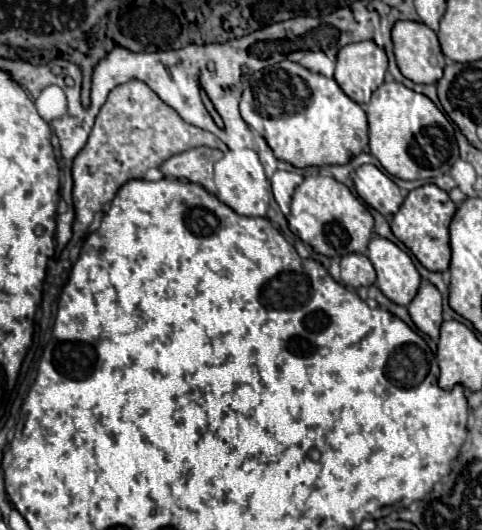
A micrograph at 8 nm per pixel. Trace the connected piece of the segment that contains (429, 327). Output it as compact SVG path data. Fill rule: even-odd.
M420 286L416 298L408 306L408 312L420 332L430 336L432 340L438 340L442 324L442 296L436 286Z

